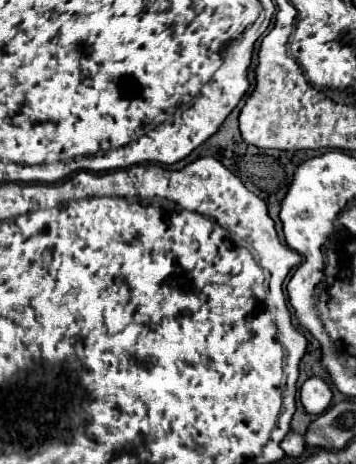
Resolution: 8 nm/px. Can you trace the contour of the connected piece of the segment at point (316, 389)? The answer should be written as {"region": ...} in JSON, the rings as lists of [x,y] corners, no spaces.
{"region":[[[319,376],[307,378],[301,386],[301,402],[309,414],[323,414],[329,408],[331,398],[333,392],[329,384]]]}

